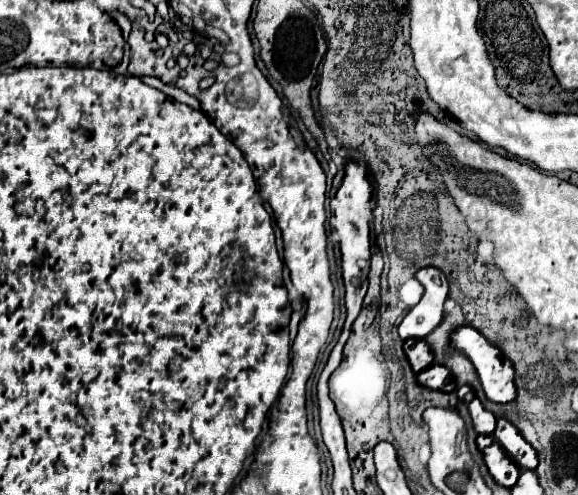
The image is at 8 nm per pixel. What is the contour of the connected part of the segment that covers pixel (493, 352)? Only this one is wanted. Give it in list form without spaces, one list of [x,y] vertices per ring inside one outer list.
[[[459,327],[451,335],[451,345],[471,359],[487,399],[495,403],[511,403],[517,397],[511,361],[479,331],[473,327]]]

